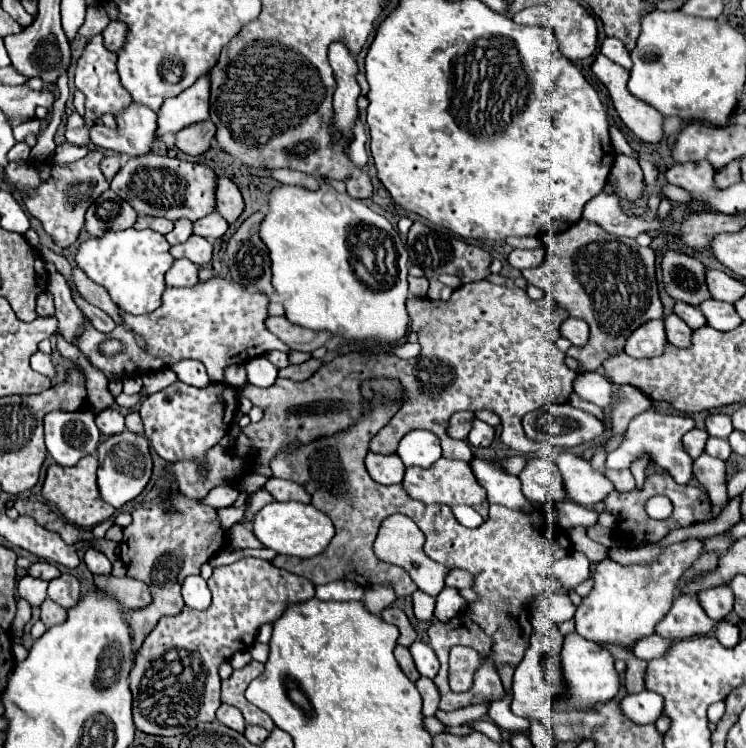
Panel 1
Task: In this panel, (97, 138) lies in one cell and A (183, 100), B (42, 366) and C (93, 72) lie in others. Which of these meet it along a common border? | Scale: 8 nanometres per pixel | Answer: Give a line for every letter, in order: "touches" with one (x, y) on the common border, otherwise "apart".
A: touches (157, 125)
B: apart
C: touches (124, 110)

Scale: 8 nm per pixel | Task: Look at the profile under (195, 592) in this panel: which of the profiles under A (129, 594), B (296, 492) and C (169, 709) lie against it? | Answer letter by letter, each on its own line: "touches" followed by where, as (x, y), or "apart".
A: apart
B: apart
C: touches (210, 600)

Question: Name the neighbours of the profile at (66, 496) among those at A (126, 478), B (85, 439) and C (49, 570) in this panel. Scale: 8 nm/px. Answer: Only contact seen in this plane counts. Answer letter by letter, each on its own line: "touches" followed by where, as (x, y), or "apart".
A: touches (97, 486)
B: touches (76, 463)
C: apart

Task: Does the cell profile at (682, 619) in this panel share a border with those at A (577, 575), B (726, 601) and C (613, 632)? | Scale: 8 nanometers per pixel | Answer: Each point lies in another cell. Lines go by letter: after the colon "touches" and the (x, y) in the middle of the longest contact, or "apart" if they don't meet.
A: apart
B: touches (703, 609)
C: touches (666, 613)

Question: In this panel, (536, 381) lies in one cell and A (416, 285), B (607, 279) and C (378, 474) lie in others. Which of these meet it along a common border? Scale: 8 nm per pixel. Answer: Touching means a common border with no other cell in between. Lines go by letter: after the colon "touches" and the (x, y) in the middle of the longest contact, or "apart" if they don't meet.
A: touches (418, 297)
B: touches (559, 304)
C: touches (381, 453)

